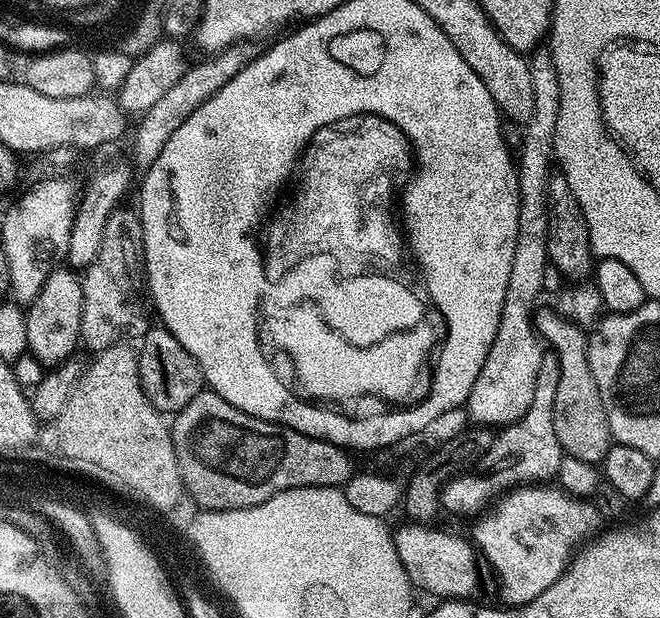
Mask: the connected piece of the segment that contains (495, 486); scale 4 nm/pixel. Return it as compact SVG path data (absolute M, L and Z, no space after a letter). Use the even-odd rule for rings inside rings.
M545 351L542 362L538 366L538 378L534 381L534 402L530 402L530 410L526 410L522 418L507 425L493 439L492 443L484 449L479 464L471 472L455 477L445 485L441 493L441 503L446 512L461 512L464 516L479 517L501 494L517 486L536 486L556 477L560 463L565 458L565 452L559 444L554 426L558 378L559 358L554 351Z

